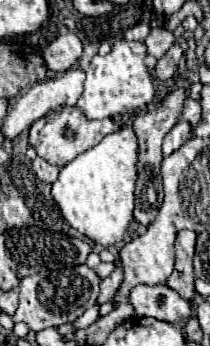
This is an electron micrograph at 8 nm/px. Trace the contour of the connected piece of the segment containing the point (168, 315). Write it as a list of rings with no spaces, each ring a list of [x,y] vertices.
[[[165,284],[157,286],[135,286],[131,290],[129,302],[135,308],[135,314],[151,316],[163,322],[179,324],[191,318],[191,302],[181,298],[175,290]]]

